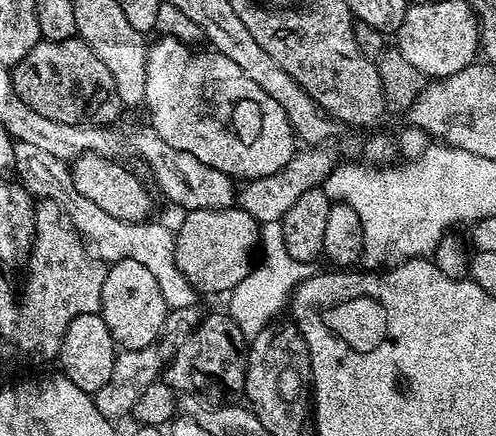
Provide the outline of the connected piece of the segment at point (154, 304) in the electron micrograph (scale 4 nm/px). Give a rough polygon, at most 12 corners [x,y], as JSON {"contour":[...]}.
{"contour":[[138,260],[108,266],[98,313],[120,350],[152,346],[168,312]]}

